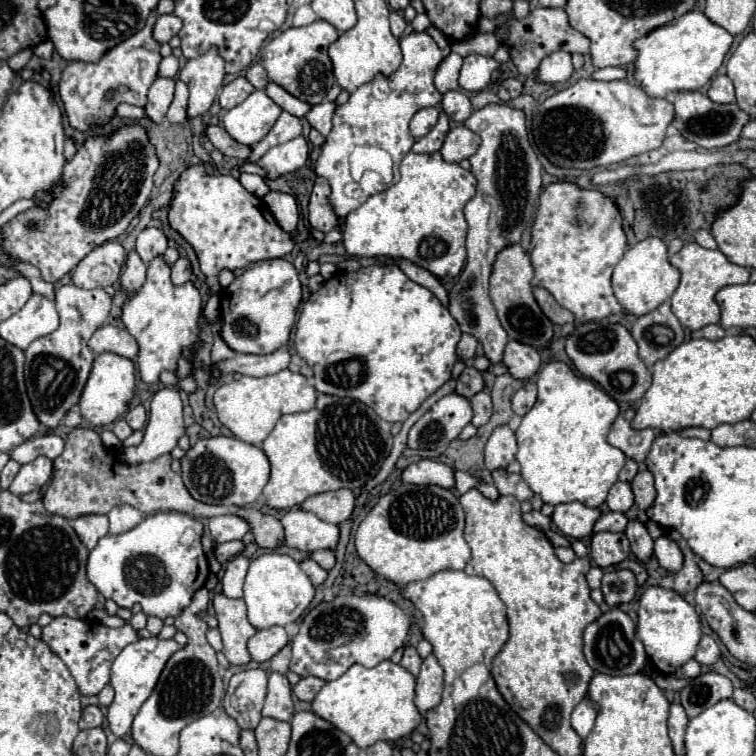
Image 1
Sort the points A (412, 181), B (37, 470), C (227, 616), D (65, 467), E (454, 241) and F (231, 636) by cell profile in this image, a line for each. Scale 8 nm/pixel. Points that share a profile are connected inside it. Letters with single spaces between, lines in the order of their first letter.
A E
B
C F
D

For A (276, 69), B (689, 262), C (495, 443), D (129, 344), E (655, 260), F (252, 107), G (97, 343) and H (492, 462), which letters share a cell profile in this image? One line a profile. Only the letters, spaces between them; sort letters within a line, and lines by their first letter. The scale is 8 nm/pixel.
A
B
C H
D G
E
F

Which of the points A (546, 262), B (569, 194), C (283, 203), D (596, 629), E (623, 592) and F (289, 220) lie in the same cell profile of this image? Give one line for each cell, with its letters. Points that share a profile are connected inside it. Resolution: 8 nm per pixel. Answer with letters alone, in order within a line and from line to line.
A B
C F
D
E

